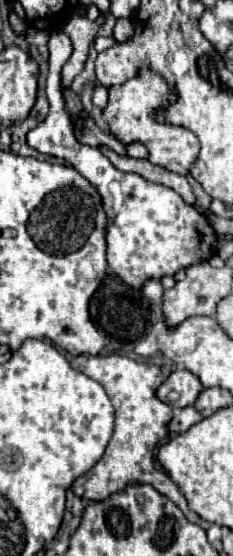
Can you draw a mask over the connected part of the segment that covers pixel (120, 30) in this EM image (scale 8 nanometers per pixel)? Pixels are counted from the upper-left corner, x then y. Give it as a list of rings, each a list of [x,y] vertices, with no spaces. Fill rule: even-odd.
[[[118,19],[114,27],[114,39],[116,43],[126,43],[132,37],[132,25],[128,19]]]

